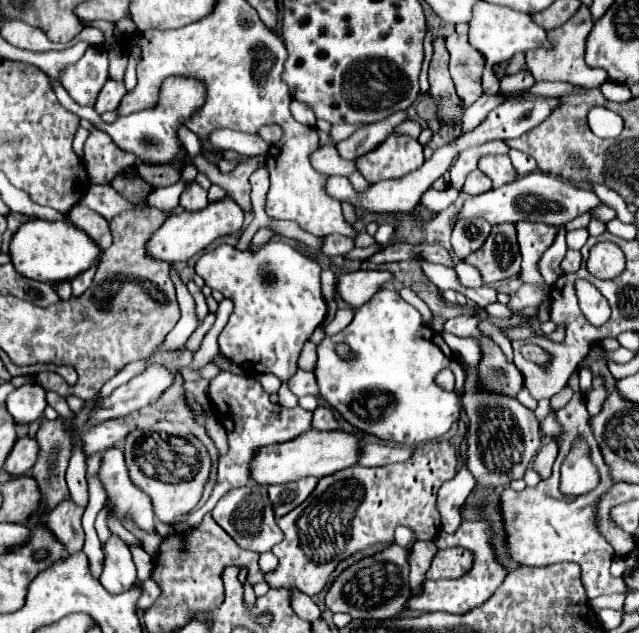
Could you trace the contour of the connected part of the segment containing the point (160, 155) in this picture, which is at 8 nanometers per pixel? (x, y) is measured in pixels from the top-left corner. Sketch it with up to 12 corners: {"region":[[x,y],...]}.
{"region":[[194,77],[162,81],[154,107],[104,123],[50,79],[58,101],[144,165],[182,171],[178,129],[206,103]]}

